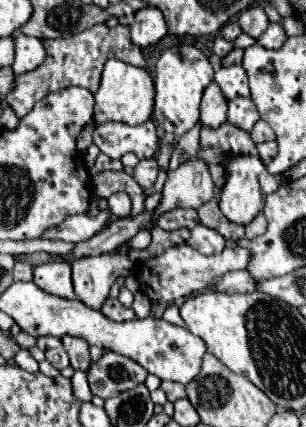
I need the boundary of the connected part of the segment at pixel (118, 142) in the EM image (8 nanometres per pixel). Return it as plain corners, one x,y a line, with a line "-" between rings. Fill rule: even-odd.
153,120
139,126
129,126
121,122
99,124
93,132
93,142
103,154
117,160
127,152
135,152
141,160
153,158
159,148
159,138

